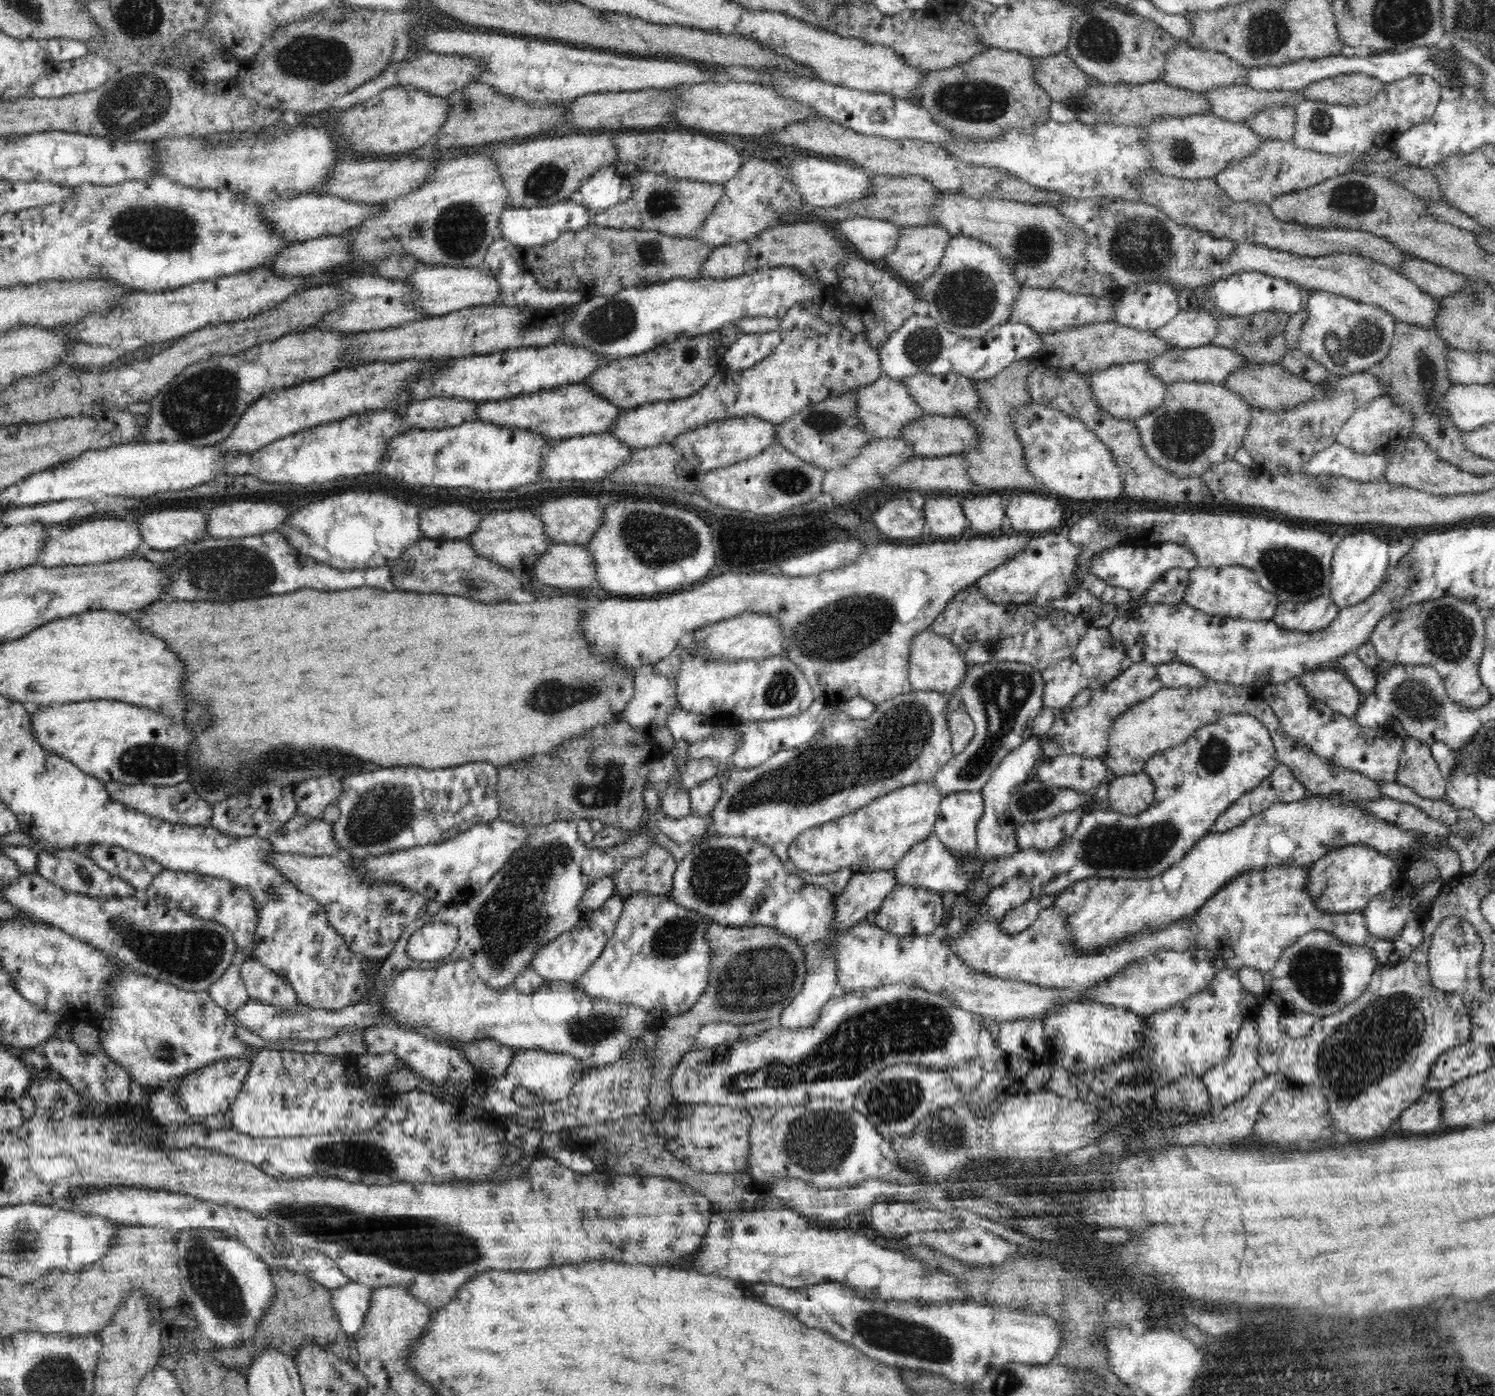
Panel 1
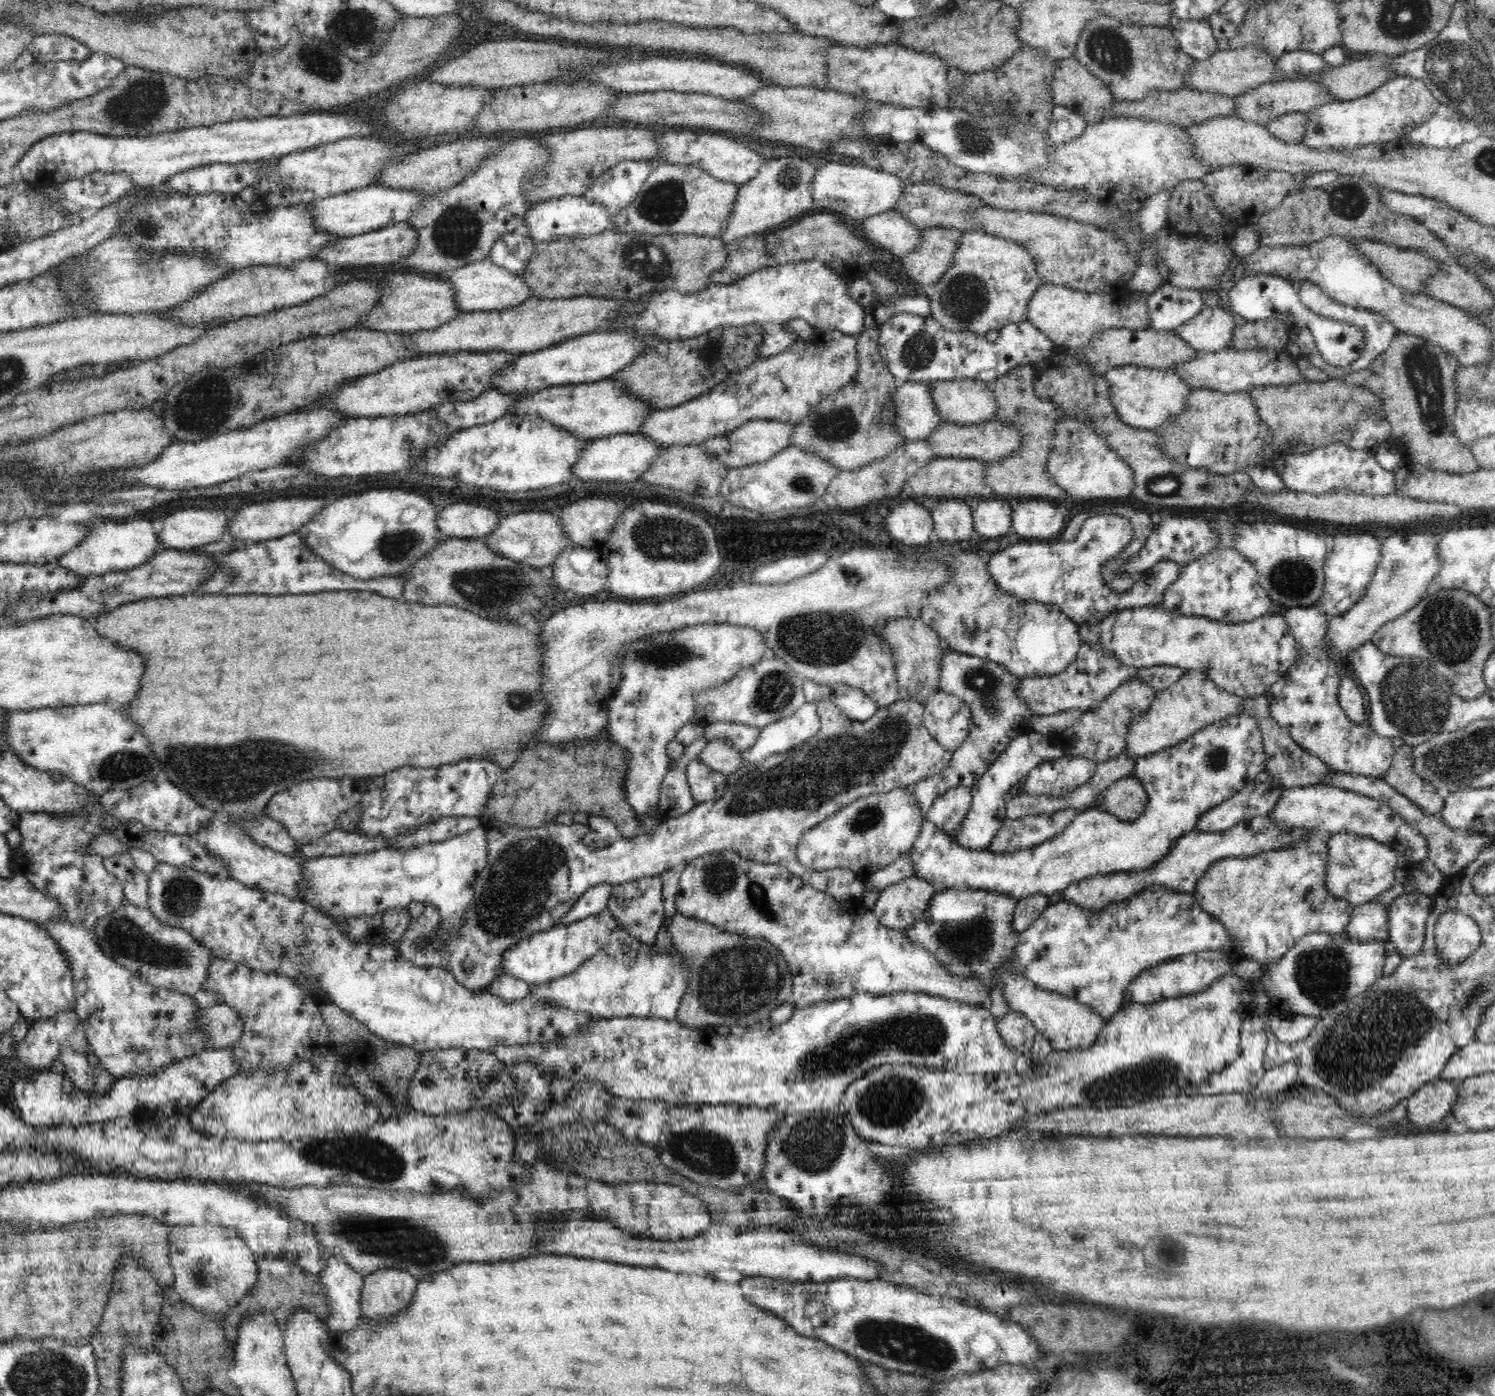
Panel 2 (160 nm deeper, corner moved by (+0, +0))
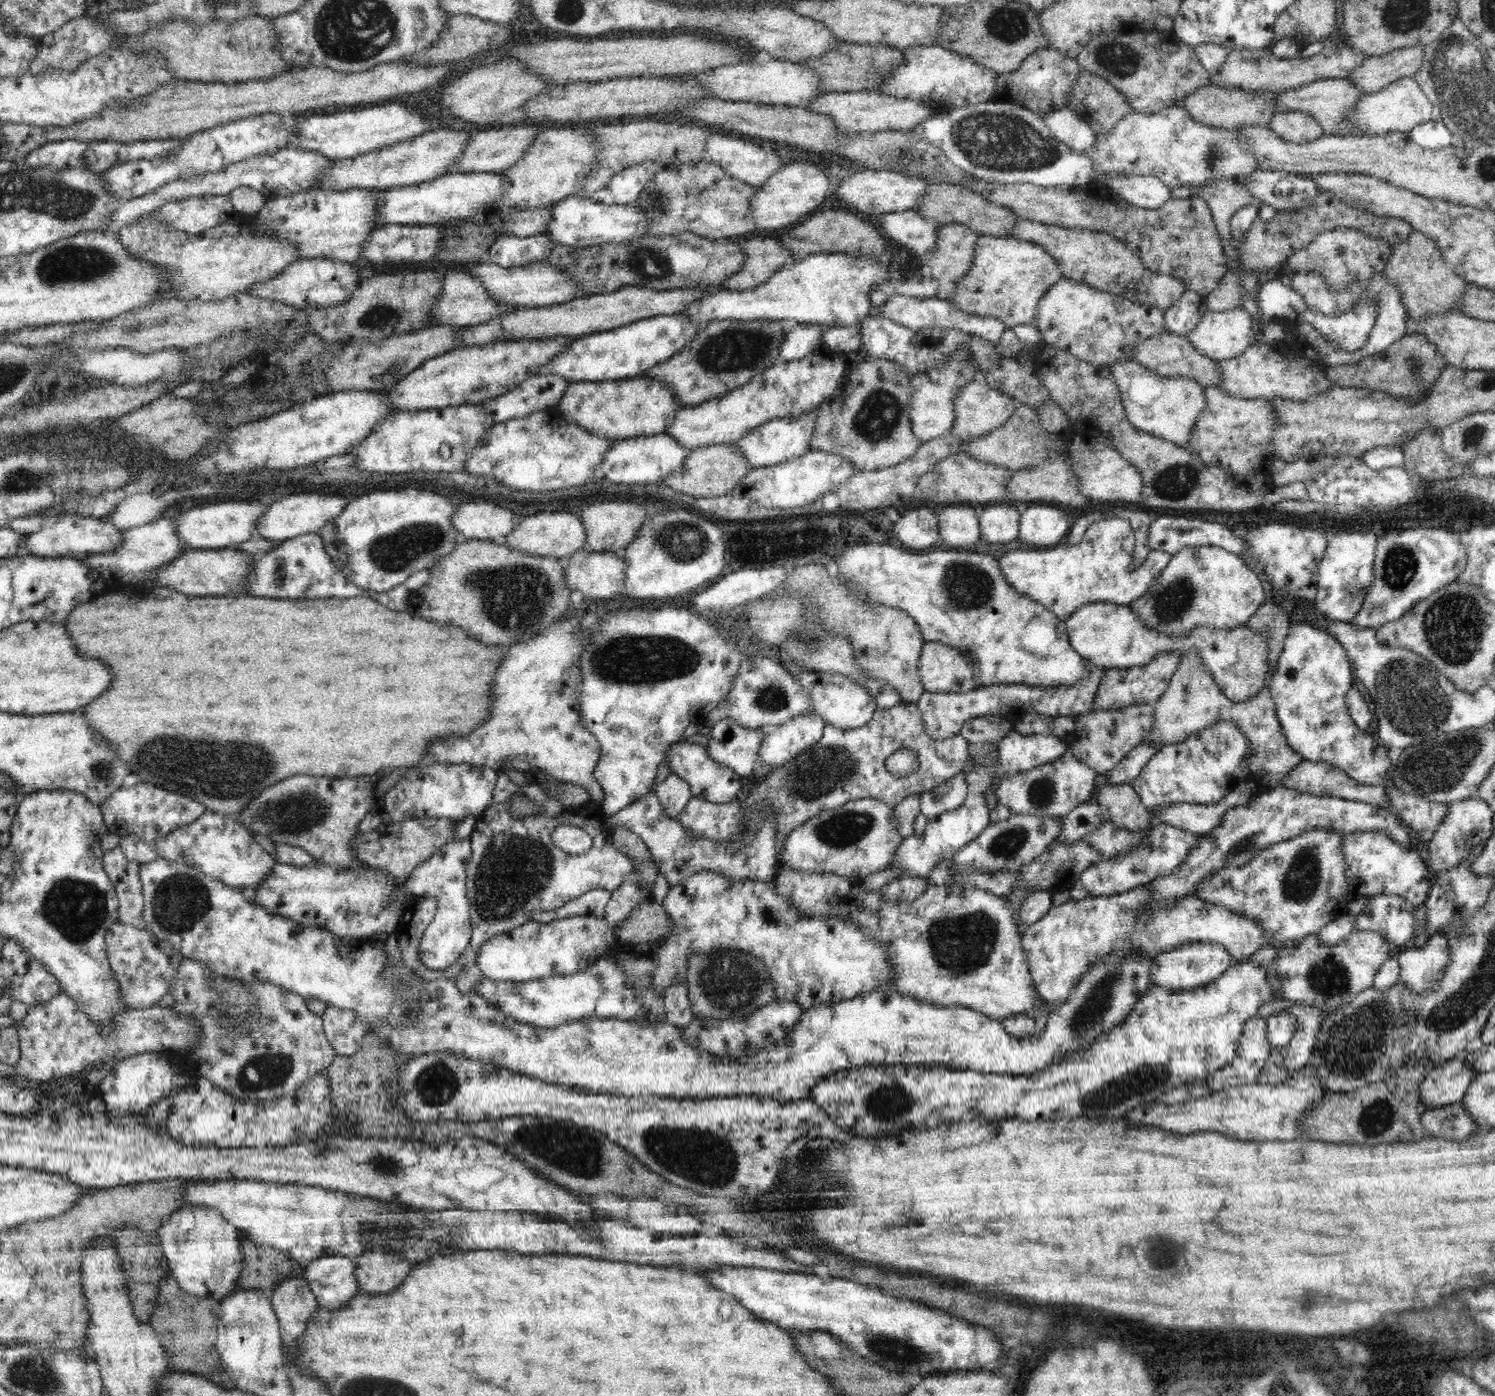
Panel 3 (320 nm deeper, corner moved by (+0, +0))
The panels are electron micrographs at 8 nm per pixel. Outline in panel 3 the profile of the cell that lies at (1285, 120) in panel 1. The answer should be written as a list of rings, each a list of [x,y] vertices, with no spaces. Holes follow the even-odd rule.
[[[1296,110],[1277,112],[1270,128],[1281,140],[1293,144],[1309,144],[1323,135],[1320,123],[1307,113]]]

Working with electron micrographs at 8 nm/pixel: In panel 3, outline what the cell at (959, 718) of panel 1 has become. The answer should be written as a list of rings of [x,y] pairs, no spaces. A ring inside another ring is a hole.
[[[1088,660],[1086,676],[1072,686],[1062,688],[1044,688],[1043,686],[1026,686],[1025,684],[992,684],[988,688],[976,688],[965,693],[928,692],[920,696],[916,703],[922,713],[924,729],[932,739],[959,738],[962,725],[967,720],[985,715],[1019,717],[1028,711],[1050,715],[1054,718],[1062,716],[1080,716],[1092,711],[1096,698],[1098,683],[1101,681],[1105,668],[1096,666]]]

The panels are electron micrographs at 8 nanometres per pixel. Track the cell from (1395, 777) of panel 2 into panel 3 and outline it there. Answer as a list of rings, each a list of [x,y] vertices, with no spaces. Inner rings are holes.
[[[1393,780],[1385,783],[1389,790],[1389,800],[1395,806],[1395,810],[1404,825],[1409,826],[1411,833],[1418,834],[1428,832],[1436,833],[1442,826],[1449,805],[1443,802],[1432,802],[1421,796],[1404,794],[1394,784]]]

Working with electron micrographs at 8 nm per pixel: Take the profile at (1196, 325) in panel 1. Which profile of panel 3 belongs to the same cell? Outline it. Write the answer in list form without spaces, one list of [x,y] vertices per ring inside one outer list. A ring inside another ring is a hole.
[[[1233,308],[1222,312],[1208,310],[1202,320],[1186,334],[1194,348],[1207,358],[1215,361],[1236,359],[1251,345],[1251,336],[1254,334],[1252,324],[1254,320],[1248,310]]]

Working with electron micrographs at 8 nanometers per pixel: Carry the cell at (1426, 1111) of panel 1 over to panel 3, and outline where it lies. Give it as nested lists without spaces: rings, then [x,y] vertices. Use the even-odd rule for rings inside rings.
[[[1452,1058],[1442,1060],[1431,1069],[1420,1085],[1420,1106],[1442,1108],[1448,1104],[1462,1103],[1470,1082],[1478,1075],[1469,1060]]]

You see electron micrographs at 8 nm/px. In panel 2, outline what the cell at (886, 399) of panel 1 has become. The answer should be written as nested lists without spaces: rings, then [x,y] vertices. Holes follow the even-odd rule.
[[[908,381],[894,392],[896,429],[908,441],[928,440],[934,430],[944,423],[936,411],[930,381]]]

